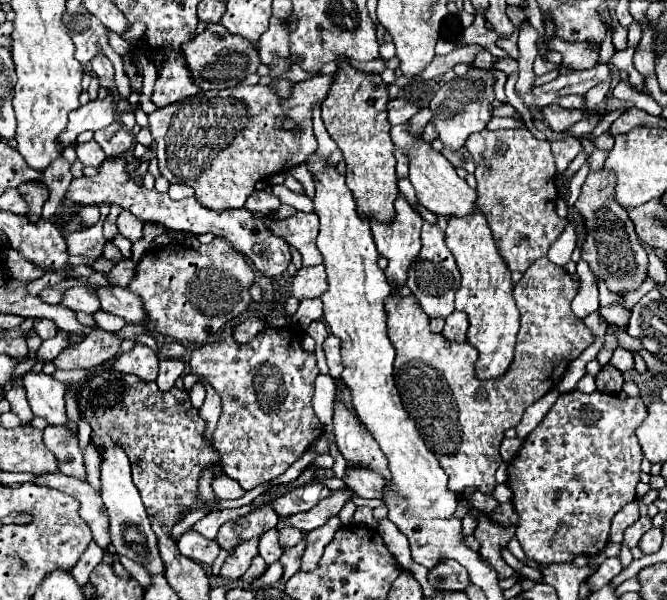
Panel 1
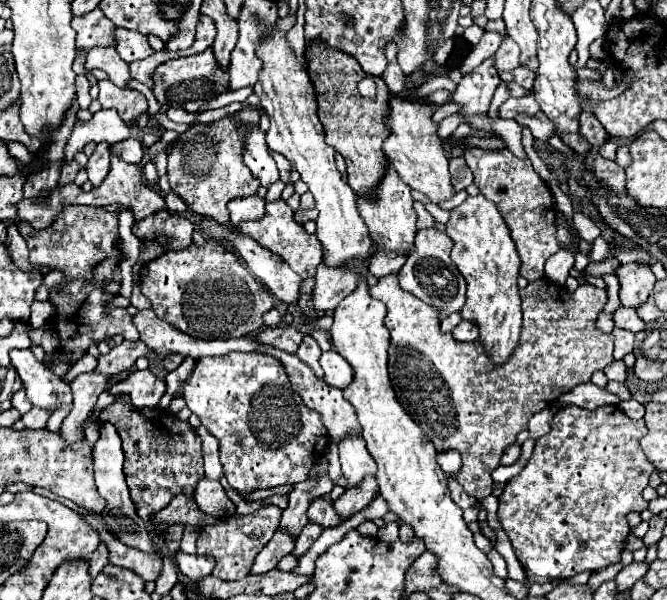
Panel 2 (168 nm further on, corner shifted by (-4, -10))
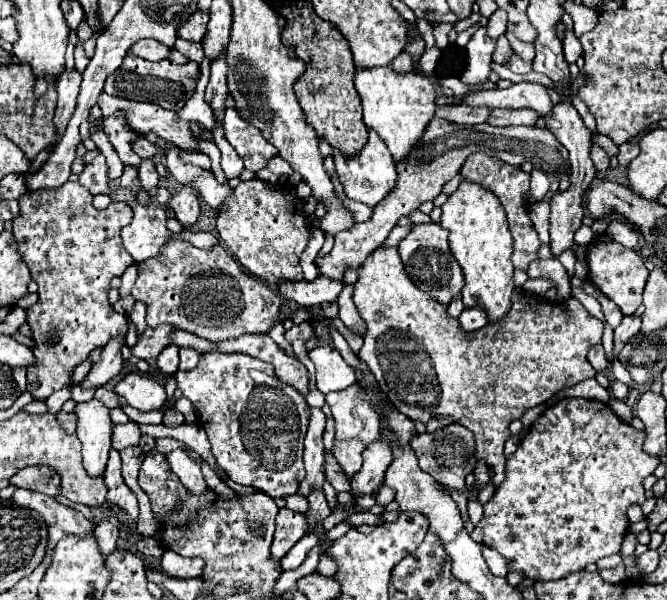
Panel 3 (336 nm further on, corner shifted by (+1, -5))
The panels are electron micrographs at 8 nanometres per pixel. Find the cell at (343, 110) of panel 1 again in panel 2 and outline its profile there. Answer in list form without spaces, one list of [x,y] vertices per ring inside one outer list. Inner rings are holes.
[[[311,40],[305,46],[305,66],[315,86],[317,116],[325,130],[325,142],[329,146],[335,146],[335,150],[345,158],[349,186],[357,194],[367,196],[377,188],[379,180],[383,178],[383,170],[387,168],[387,158],[383,156],[383,140],[387,138],[387,84],[383,82],[383,78],[375,78],[375,96],[361,96],[357,84],[367,74],[361,70],[359,62],[339,48],[327,46],[321,40]]]

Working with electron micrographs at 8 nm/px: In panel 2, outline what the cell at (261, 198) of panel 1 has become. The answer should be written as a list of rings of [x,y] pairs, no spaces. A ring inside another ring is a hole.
[[[259,196],[237,198],[227,204],[227,210],[231,224],[239,224],[243,220],[259,220],[265,212],[265,200]]]

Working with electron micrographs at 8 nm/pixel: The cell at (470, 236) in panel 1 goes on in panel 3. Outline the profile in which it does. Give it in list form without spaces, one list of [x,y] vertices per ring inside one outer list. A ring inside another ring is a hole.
[[[462,181],[442,205],[440,225],[450,231],[450,249],[460,263],[466,285],[462,287],[462,303],[466,307],[482,307],[490,323],[504,319],[512,307],[514,267],[512,267],[512,235],[508,231],[506,213],[494,193],[472,181]]]

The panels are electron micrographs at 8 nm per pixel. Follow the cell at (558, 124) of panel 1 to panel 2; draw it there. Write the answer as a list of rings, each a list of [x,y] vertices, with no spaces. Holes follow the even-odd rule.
[[[537,112],[535,116],[519,114],[519,116],[515,116],[515,122],[517,122],[519,126],[529,128],[531,134],[533,134],[533,138],[535,138],[535,140],[541,140],[541,142],[547,142],[547,138],[555,134],[551,120],[547,120],[547,116],[543,116],[543,112]]]

